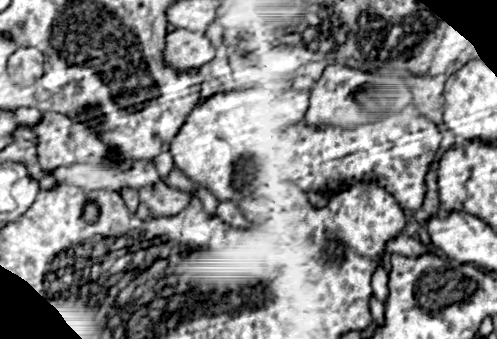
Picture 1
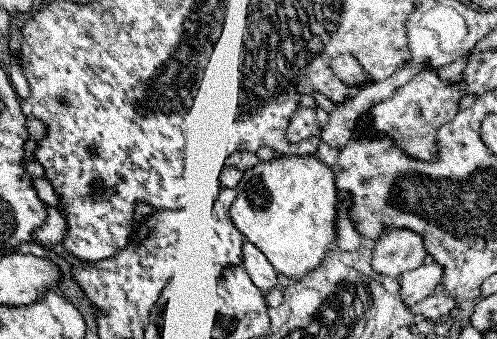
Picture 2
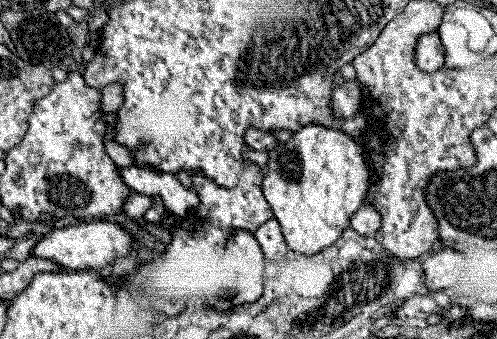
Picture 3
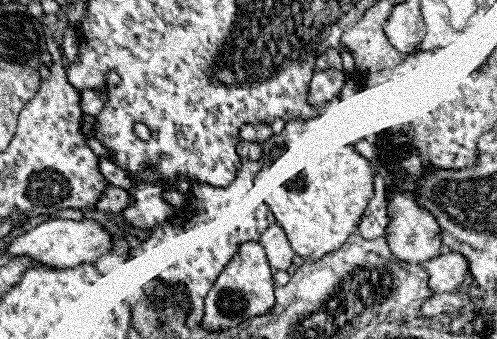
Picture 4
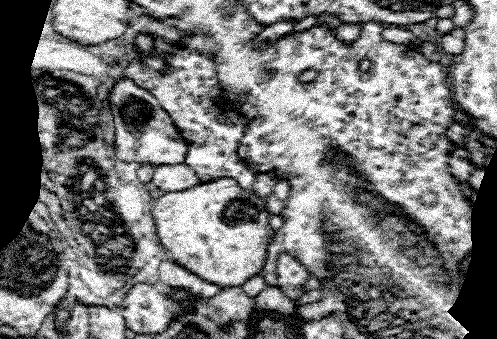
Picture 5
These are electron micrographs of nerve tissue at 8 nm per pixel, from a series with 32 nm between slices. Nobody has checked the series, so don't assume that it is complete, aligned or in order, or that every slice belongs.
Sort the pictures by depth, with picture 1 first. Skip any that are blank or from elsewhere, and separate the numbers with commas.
1, 2, 5, 4, 3

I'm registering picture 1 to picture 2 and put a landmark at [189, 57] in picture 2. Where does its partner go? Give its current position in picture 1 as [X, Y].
[187, 305]

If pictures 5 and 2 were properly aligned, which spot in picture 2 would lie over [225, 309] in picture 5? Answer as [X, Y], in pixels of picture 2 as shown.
[361, 172]

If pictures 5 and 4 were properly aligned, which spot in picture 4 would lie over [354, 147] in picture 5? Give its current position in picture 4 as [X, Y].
[197, 65]

